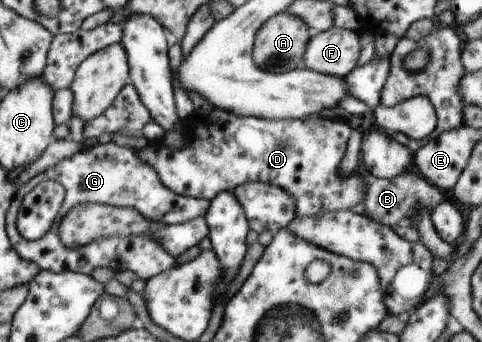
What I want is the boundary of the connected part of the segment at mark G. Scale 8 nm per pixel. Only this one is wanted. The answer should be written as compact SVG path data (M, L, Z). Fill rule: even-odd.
M111 141L107 144L88 143L73 155L63 157L52 168L33 176L18 188L16 198L25 197L39 182L47 179L60 183L64 189L64 200L56 220L65 217L78 205L97 204L116 208L130 207L149 223L160 223L167 227L203 217L210 204L204 199L174 194L161 184L154 168L139 158L137 150L115 146Z

